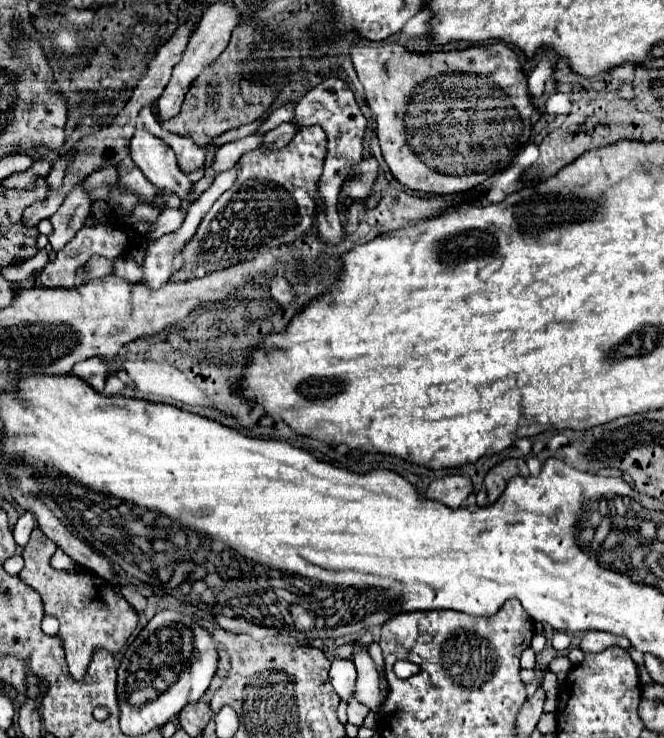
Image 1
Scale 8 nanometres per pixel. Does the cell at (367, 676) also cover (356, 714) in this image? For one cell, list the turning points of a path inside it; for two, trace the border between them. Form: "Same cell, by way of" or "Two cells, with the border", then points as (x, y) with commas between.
Two cells, with the border (351, 699), (357, 700), (358, 702), (365, 704), (371, 711)

